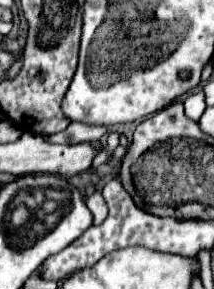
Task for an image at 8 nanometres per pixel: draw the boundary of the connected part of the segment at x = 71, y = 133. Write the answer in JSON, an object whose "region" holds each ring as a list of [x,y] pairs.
{"region":[[[70,124],[66,130],[48,138],[50,144],[78,144],[86,140],[100,140],[108,128],[104,126],[88,126],[88,124]]]}

